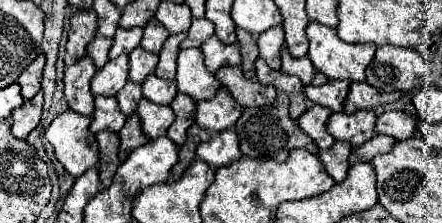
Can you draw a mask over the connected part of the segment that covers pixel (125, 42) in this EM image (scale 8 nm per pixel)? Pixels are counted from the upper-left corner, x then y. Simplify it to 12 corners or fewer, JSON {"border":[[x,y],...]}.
{"border":[[118,28],[108,60],[130,54],[142,40],[142,28]]}

